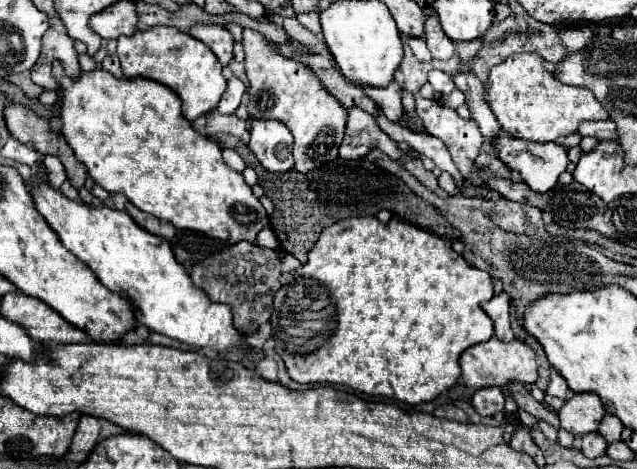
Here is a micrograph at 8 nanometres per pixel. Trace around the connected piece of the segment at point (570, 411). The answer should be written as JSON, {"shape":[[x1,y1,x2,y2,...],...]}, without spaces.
{"shape":[[574,394,560,408,560,426,570,434,590,434,596,432,606,410,600,396,594,394]]}

